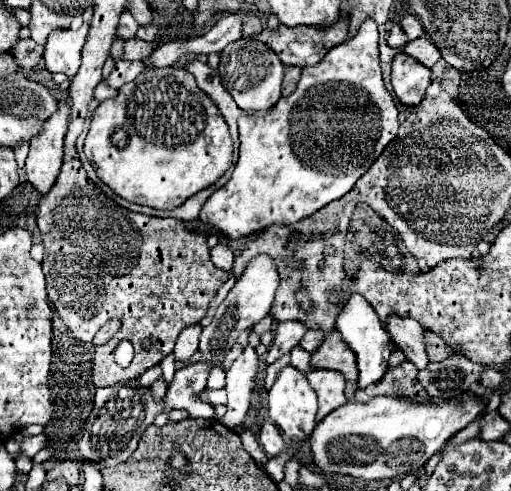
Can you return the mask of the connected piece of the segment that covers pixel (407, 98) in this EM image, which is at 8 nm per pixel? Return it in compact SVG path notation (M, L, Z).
M397 53L391 69L391 83L397 99L405 105L419 105L431 83L431 71L407 53Z

